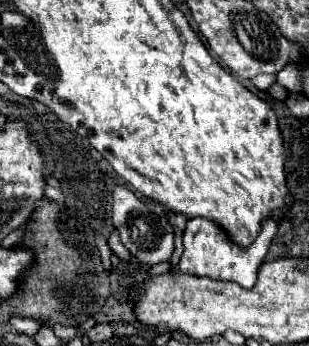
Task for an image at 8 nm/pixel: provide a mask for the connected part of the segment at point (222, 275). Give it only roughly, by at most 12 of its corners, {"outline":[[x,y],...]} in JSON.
{"outline":[[280,214],[248,248],[208,218],[190,218],[178,268],[214,280],[256,284]]}

